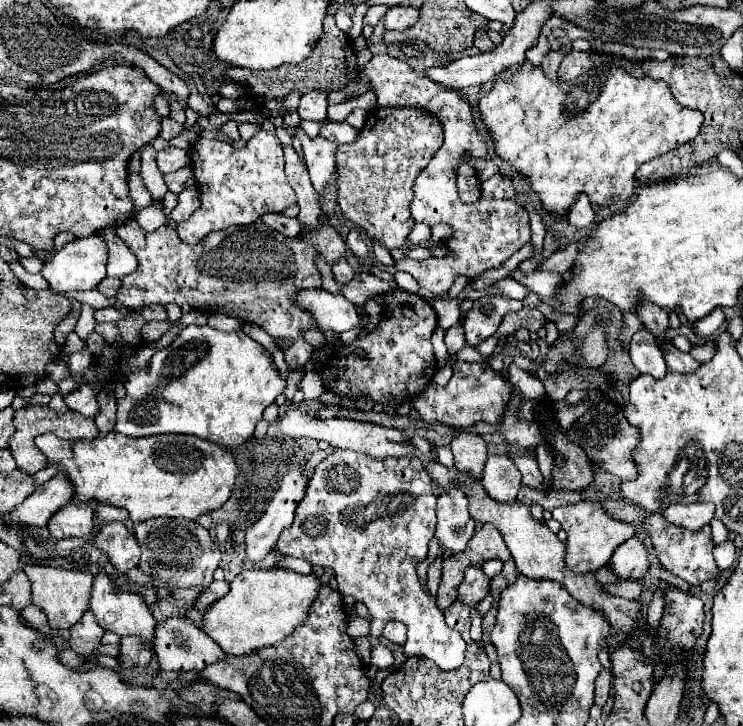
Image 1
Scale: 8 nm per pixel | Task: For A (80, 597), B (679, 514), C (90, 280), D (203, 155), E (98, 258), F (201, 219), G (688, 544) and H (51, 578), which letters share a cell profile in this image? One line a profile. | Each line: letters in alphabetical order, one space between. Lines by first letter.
A H
B
C E
D F
G

